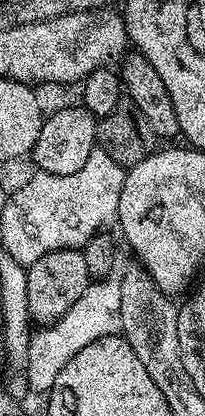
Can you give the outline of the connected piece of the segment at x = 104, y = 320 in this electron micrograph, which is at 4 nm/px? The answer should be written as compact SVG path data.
M116 251L113 269L109 272L108 278L92 281L84 295L61 316L61 320L34 331L33 369L38 374L57 378L69 360L93 340L122 333L124 325L121 319L121 279L124 279L125 272L130 270L132 260L132 255L128 251Z

